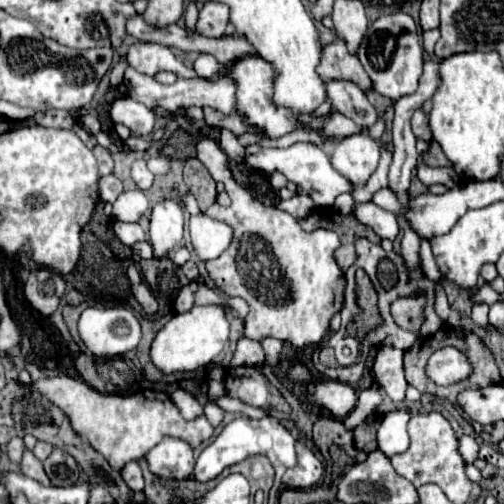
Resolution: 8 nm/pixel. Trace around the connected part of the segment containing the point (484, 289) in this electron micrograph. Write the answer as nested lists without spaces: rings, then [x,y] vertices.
[[[482,285],[482,287],[478,287],[478,289],[474,289],[472,291],[472,295],[470,295],[470,301],[472,303],[476,303],[476,305],[480,305],[480,303],[486,303],[486,305],[492,305],[492,303],[496,303],[500,299],[500,293],[496,293],[490,285]]]

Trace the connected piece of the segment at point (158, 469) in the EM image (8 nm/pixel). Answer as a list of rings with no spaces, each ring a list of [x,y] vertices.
[[[166,437],[148,455],[148,469],[158,479],[188,479],[194,471],[194,455],[186,441]]]

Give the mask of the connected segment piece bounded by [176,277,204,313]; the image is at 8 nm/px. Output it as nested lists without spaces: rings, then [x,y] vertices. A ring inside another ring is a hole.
[[[198,277],[196,281],[190,283],[190,287],[182,287],[182,291],[180,291],[178,297],[176,297],[176,311],[178,311],[178,313],[186,313],[186,311],[192,309],[192,305],[194,305],[194,293],[196,293],[196,289],[198,289],[202,283],[204,283],[204,279]]]

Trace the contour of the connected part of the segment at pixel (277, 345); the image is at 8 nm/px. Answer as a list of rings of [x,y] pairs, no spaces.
[[[264,339],[262,341],[262,349],[266,353],[266,365],[276,365],[278,355],[282,351],[282,341],[278,341],[278,339]]]

